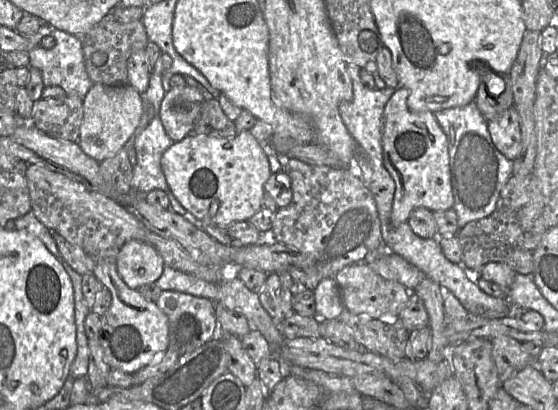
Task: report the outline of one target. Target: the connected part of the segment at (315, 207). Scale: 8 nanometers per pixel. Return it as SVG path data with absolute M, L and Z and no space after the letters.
M290 159L286 166L282 169L290 177L292 189L292 201L283 208L279 208L276 212L272 229L264 232L263 242L279 242L290 247L295 247L304 257L304 266L302 271L306 274L306 288L314 291L319 282L324 278L335 278L335 275L344 267L351 264L365 263L365 257L372 252L386 251L388 248L383 245L381 234L381 223L378 215L375 200L371 192L364 185L362 179L352 174L347 168L332 168L324 165L309 165L298 159Z

